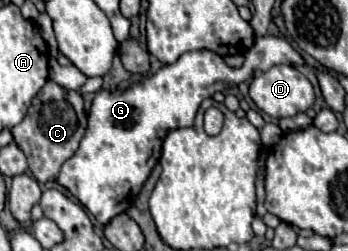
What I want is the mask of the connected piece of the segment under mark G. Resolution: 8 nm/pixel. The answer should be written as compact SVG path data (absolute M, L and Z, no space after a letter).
M262 36L248 50L242 68L230 68L218 54L210 50L186 52L174 64L162 66L158 72L144 76L126 90L96 92L88 110L88 128L76 154L64 162L56 182L64 186L100 224L108 224L114 216L132 206L140 186L150 176L162 150L162 140L174 128L194 124L202 100L216 92L228 92L248 80L254 70L268 70L276 64L304 66L306 60L284 40Z

